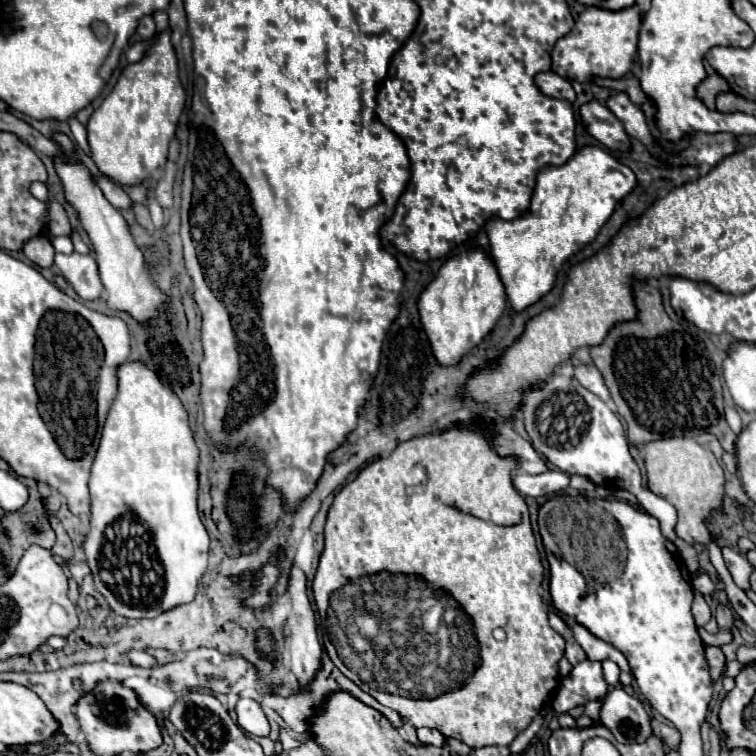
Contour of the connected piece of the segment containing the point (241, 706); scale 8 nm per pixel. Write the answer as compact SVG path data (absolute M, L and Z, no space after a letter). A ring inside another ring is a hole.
M240 699L236 703L236 723L252 735L268 735L268 719L254 699Z

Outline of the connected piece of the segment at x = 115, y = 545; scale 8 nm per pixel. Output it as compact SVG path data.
M126 363L118 369L118 395L108 411L108 419L104 423L102 439L92 463L92 477L90 477L90 495L92 495L92 509L90 509L90 531L84 541L84 553L86 553L86 563L90 567L90 573L94 577L96 591L106 599L110 609L118 613L120 617L128 619L152 619L172 607L190 603L196 597L198 583L202 575L206 573L208 565L208 531L204 529L200 517L198 517L198 507L196 507L196 497L198 497L198 449L192 437L192 431L188 427L188 415L186 409L182 407L180 399L172 389L166 389L158 375L150 371L142 363Z

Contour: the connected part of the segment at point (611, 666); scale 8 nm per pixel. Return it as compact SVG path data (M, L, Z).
M602 661L602 669L604 669L604 679L608 685L616 685L618 683L618 675L620 675L620 669L616 663L612 661Z

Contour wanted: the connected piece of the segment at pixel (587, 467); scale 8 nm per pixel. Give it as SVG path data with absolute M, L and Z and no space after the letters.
M552 375L546 383L542 383L540 387L536 389L530 389L526 391L524 395L524 405L520 409L520 417L526 425L526 431L532 439L532 445L534 449L544 455L550 463L554 463L560 471L566 471L570 475L582 475L582 477L588 477L592 483L596 485L604 485L606 489L626 489L630 491L632 495L638 497L638 501L644 505L646 513L654 515L660 523L660 529L662 529L662 535L670 541L676 539L676 533L674 533L674 527L676 527L676 509L674 505L670 505L664 497L658 497L658 495L652 495L650 491L646 491L642 487L642 473L636 465L636 461L632 459L630 455L630 449L628 449L628 439L626 439L626 431L620 423L620 419L616 417L616 413L600 399L596 397L594 393L590 393L588 389L584 389L574 377L572 379L566 379L562 375Z

